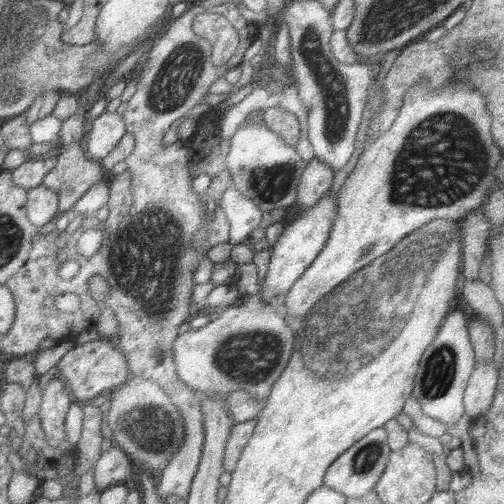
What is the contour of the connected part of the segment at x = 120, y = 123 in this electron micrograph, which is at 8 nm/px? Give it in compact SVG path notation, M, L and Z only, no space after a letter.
M103 110L101 116L95 120L87 120L87 150L85 154L89 160L99 162L103 160L115 146L117 142L127 134L127 126L121 114L117 112L107 112Z

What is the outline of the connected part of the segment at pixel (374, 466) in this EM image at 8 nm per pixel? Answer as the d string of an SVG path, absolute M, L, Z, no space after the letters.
M377 428L377 430L369 432L367 436L363 436L361 440L357 440L351 448L347 448L327 468L325 478L323 478L323 486L329 486L335 492L341 492L347 498L365 496L367 492L371 492L375 488L375 484L381 478L385 466L389 464L389 456L391 456L391 448L389 448L389 440L387 440L387 432L383 428Z

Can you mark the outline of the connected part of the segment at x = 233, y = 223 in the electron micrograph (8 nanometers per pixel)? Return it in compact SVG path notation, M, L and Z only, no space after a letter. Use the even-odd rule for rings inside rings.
M229 186L221 198L221 202L217 202L217 210L223 212L229 220L229 244L237 246L241 244L245 238L249 238L249 232L259 226L261 220L261 210L259 206L249 200L243 192L235 190L233 186Z

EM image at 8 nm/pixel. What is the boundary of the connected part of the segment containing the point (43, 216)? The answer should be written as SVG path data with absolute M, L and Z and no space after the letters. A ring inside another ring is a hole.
M37 186L33 190L27 190L27 218L29 222L39 230L47 222L55 222L59 216L59 196L45 188Z

